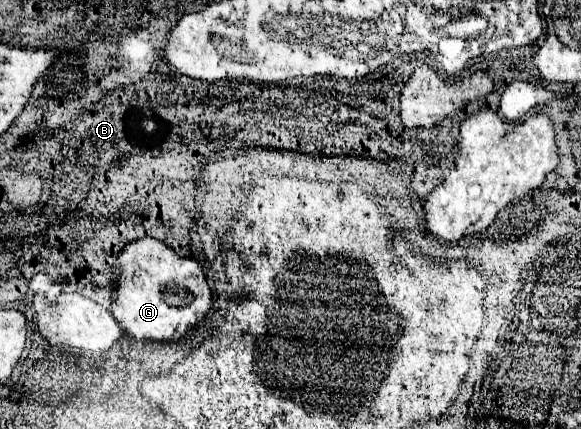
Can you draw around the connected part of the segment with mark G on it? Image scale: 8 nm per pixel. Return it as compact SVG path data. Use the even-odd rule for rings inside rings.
M154 237L130 241L120 251L118 269L120 279L116 283L112 315L134 339L174 341L198 325L212 307L212 291L206 287L208 283L198 261L176 255L166 243Z

